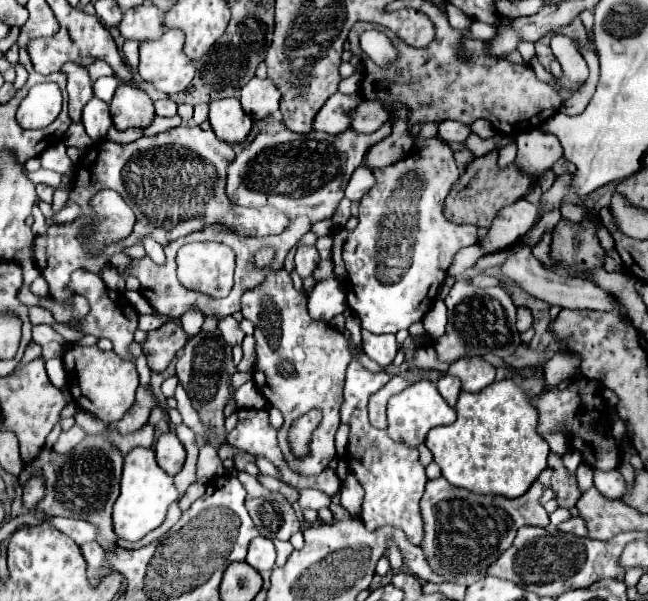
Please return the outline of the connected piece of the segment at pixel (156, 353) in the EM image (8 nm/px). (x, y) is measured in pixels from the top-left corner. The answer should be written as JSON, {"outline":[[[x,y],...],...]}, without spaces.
{"outline":[[[168,321],[160,329],[148,333],[144,353],[148,355],[148,367],[156,373],[162,373],[176,353],[186,345],[188,335],[182,329],[180,321]]]}

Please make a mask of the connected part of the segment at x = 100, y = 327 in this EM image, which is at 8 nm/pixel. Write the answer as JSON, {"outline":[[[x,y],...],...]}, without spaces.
{"outline":[[[78,269],[78,271],[72,273],[68,289],[72,293],[84,295],[88,299],[88,303],[90,303],[90,311],[88,311],[88,315],[84,315],[80,319],[68,321],[66,327],[70,327],[70,329],[78,327],[84,335],[94,335],[98,339],[106,337],[106,339],[110,339],[114,343],[114,353],[118,357],[122,357],[124,361],[134,361],[134,355],[130,353],[130,345],[134,341],[134,331],[138,329],[138,311],[130,305],[130,301],[122,293],[110,291],[104,285],[104,281],[100,279],[100,275],[94,275],[94,273],[86,271],[86,269]]]}

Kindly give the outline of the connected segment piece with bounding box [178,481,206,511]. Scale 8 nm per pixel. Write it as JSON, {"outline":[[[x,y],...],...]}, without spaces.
{"outline":[[[196,481],[196,483],[192,483],[192,485],[188,487],[188,491],[184,493],[184,497],[182,497],[180,503],[178,503],[182,511],[186,511],[196,499],[200,499],[200,497],[204,495],[204,485],[206,485],[204,481]]]}

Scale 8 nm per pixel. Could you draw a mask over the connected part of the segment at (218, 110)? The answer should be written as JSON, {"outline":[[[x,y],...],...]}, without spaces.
{"outline":[[[216,99],[210,103],[210,125],[214,133],[226,143],[242,143],[252,127],[252,117],[242,109],[238,99]]]}

